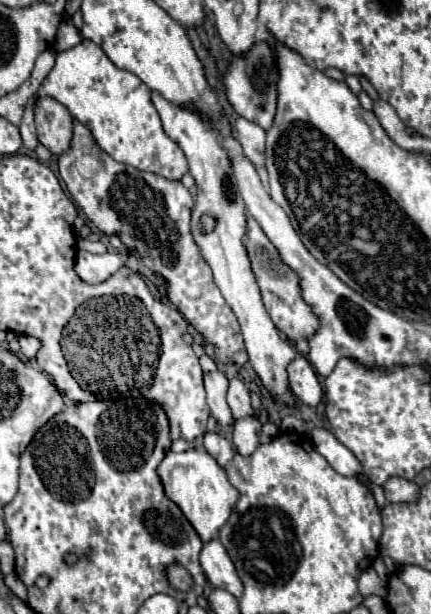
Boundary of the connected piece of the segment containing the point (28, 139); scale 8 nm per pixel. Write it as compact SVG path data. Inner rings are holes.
M35 99L29 101L29 105L25 107L25 113L23 113L23 123L21 123L21 137L23 137L23 145L29 149L29 151L35 151L35 147L39 145L37 141L37 135L35 135L35 125L33 125L33 103Z

